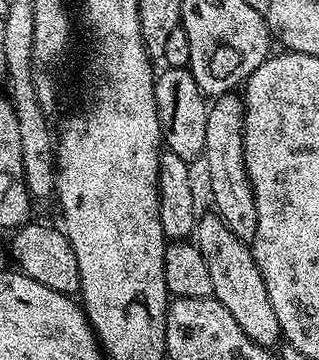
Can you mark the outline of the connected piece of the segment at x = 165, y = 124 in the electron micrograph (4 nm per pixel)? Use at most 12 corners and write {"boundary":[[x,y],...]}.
{"boundary":[[185,67],[160,70],[162,146],[202,160],[209,99]]}

